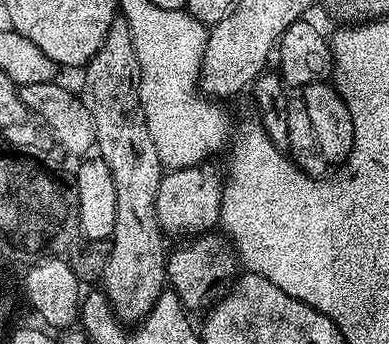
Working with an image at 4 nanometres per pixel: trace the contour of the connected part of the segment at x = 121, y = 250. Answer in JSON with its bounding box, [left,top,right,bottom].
[81,16,168,324]

